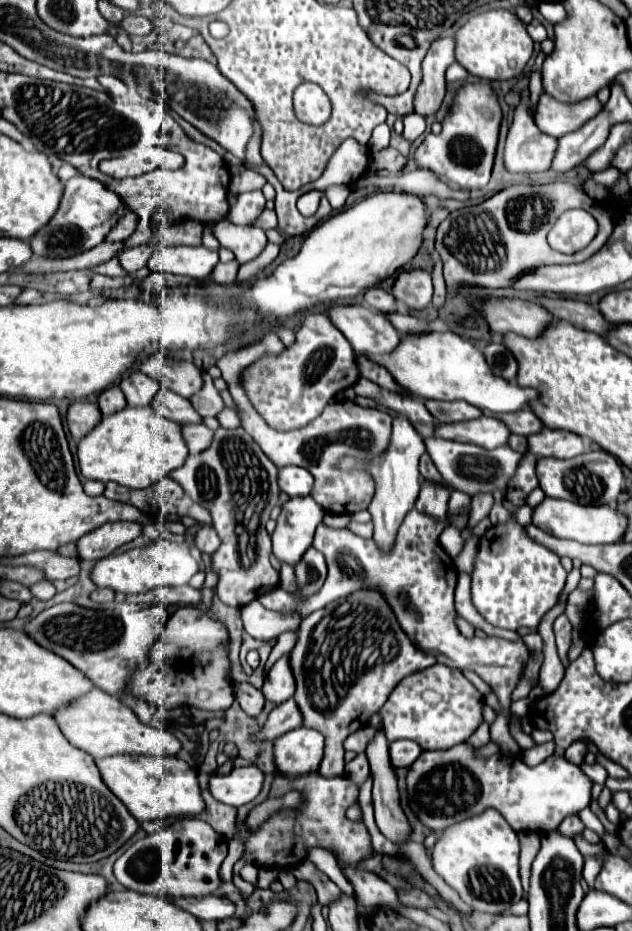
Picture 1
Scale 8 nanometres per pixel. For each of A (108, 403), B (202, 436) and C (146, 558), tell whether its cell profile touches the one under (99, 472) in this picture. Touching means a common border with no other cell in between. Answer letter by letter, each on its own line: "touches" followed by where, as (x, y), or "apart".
A: touches (115, 412)
B: touches (184, 439)
C: apart

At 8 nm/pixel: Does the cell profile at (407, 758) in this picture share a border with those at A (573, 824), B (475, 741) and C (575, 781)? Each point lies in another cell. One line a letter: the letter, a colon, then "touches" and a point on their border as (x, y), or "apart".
A: apart
B: apart
C: touches (416, 759)

